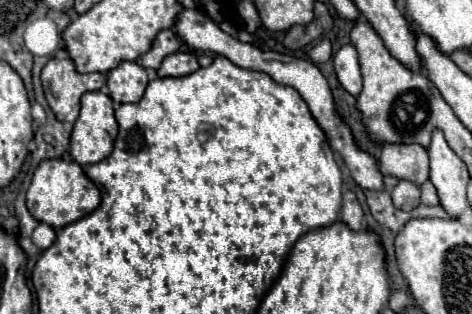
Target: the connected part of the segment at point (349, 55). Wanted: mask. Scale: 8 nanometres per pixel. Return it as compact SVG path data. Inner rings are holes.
M352 44L342 46L334 54L334 70L338 76L338 82L342 88L354 96L360 94L362 90L362 76L360 76L360 62L358 62L358 52Z

